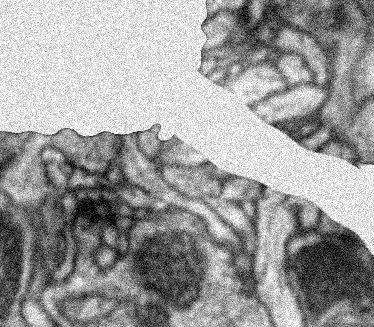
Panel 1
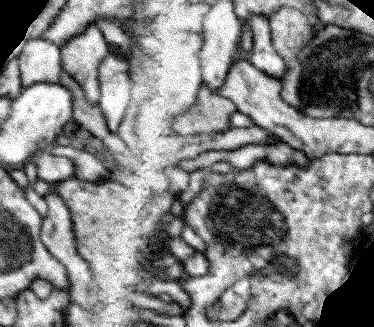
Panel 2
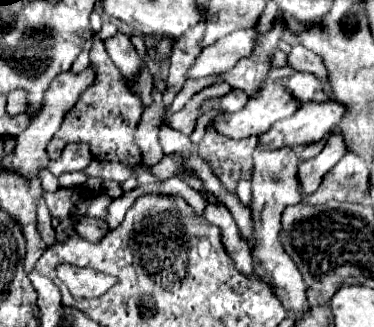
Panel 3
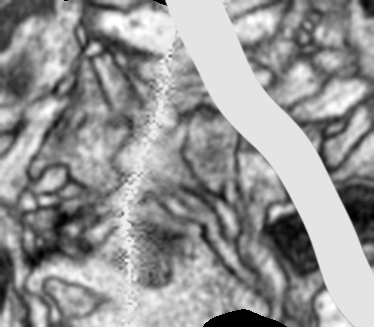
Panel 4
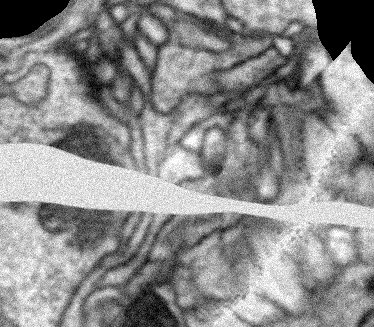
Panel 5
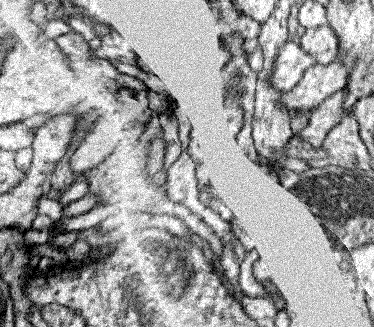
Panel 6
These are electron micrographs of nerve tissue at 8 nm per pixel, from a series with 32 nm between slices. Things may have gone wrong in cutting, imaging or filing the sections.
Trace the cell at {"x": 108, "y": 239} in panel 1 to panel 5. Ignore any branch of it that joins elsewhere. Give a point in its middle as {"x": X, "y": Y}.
{"x": 105, "y": 72}

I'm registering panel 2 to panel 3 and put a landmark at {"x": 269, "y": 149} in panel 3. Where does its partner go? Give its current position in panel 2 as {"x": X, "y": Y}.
{"x": 221, "y": 76}

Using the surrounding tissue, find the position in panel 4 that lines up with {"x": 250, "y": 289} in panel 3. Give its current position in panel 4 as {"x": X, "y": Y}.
{"x": 237, "y": 285}

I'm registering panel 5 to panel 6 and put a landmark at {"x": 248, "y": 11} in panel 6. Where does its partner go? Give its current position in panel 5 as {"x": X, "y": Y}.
{"x": 309, "y": 143}

